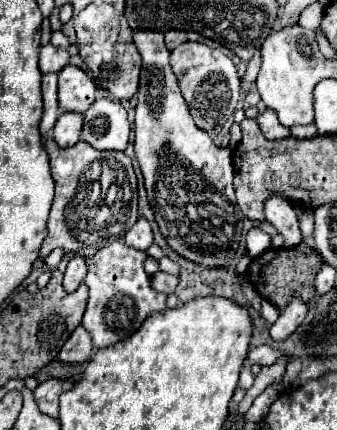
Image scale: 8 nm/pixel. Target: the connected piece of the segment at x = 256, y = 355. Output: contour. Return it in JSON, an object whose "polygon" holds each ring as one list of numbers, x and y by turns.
{"polygon":[[258,345,258,347,250,349,250,353,248,353,248,359,250,359,252,363,262,365,262,367,274,363,278,357,282,357,282,353,276,351,276,349,272,349,272,347,268,347,268,345]]}

